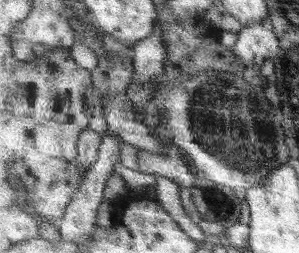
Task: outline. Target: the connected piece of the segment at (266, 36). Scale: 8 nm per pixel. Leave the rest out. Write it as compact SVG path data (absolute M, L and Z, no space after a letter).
M269 18L246 26L239 34L234 54L245 65L261 68L265 60L274 59L281 50L281 40Z

